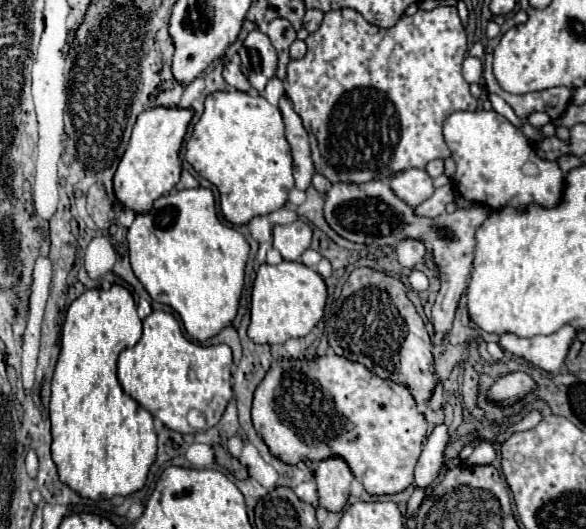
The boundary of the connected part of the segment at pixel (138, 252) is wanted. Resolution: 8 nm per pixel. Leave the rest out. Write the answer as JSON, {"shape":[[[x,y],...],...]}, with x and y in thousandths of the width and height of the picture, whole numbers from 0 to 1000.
{"shape":[[[312,357],[271,372],[254,403],[230,410],[217,459],[234,527],[265,569],[305,592],[329,641],[350,645],[401,603],[425,459],[374,418],[360,357]]]}

